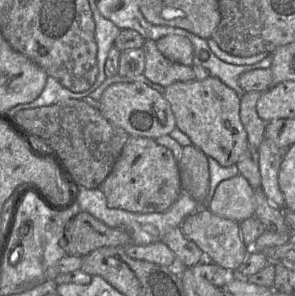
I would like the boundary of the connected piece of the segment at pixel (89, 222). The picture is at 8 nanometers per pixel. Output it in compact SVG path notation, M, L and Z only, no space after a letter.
M82 211L69 220L64 231L66 255L84 257L104 246L127 247L130 241L130 235L125 230L109 227Z

